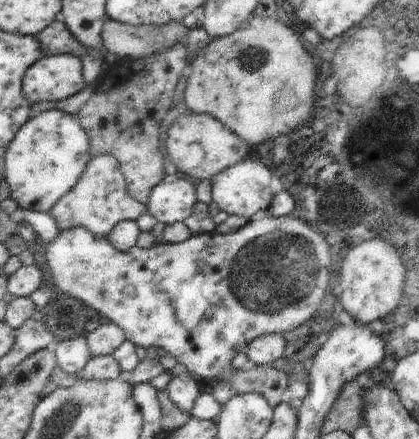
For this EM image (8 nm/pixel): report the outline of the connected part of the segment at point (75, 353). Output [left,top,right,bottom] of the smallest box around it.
[54,336,93,374]

